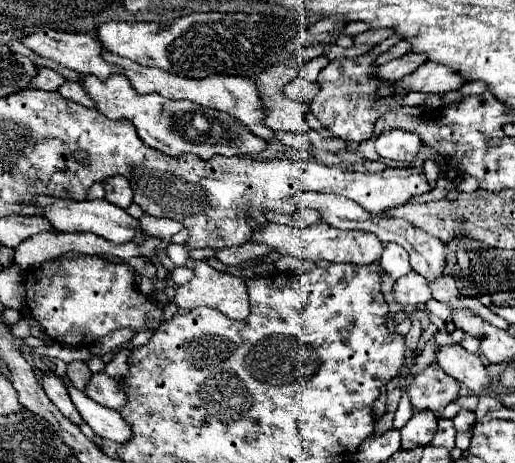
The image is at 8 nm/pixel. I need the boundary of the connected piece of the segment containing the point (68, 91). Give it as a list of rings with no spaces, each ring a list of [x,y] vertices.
[[[66,80],[66,82],[58,88],[58,92],[60,92],[64,98],[68,98],[68,100],[74,100],[74,102],[78,102],[78,104],[82,104],[82,106],[94,108],[94,106],[92,106],[92,100],[88,98],[88,94],[84,94],[84,90],[82,90],[82,86],[80,86],[78,82]]]

